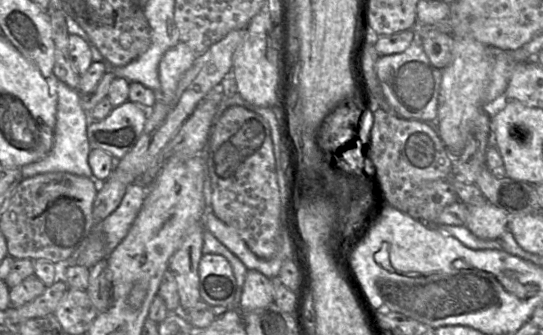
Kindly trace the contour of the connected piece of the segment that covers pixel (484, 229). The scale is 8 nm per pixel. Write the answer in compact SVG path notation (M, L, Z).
M488 202L481 206L468 206L466 227L478 238L492 240L508 229L510 217L502 209Z

